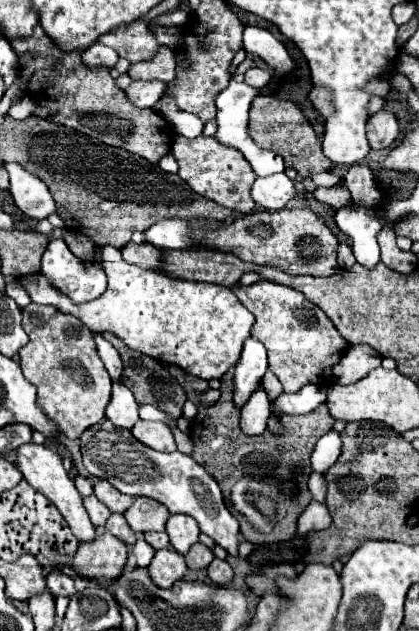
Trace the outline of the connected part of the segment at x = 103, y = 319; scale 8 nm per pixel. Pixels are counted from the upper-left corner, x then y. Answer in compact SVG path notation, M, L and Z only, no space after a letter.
M112 246L102 248L102 266L104 266L106 276L108 276L108 290L98 300L92 300L92 302L86 302L80 306L72 304L70 298L62 296L54 286L50 286L50 282L42 274L26 276L26 280L20 280L20 282L28 290L32 302L52 304L58 310L80 318L92 332L98 332L98 334L112 332L120 340L124 340L124 344L128 348L138 350L138 352L152 356L156 360L176 364L182 370L186 370L202 380L222 378L238 362L240 352L242 352L242 344L250 336L254 316L250 314L250 310L246 306L240 304L240 300L234 296L234 292L230 288L218 286L218 284L214 286L214 284L206 284L206 282L178 280L178 278L170 278L166 274L160 274L156 270L144 270L144 268L126 264L120 256L120 250L112 248Z

